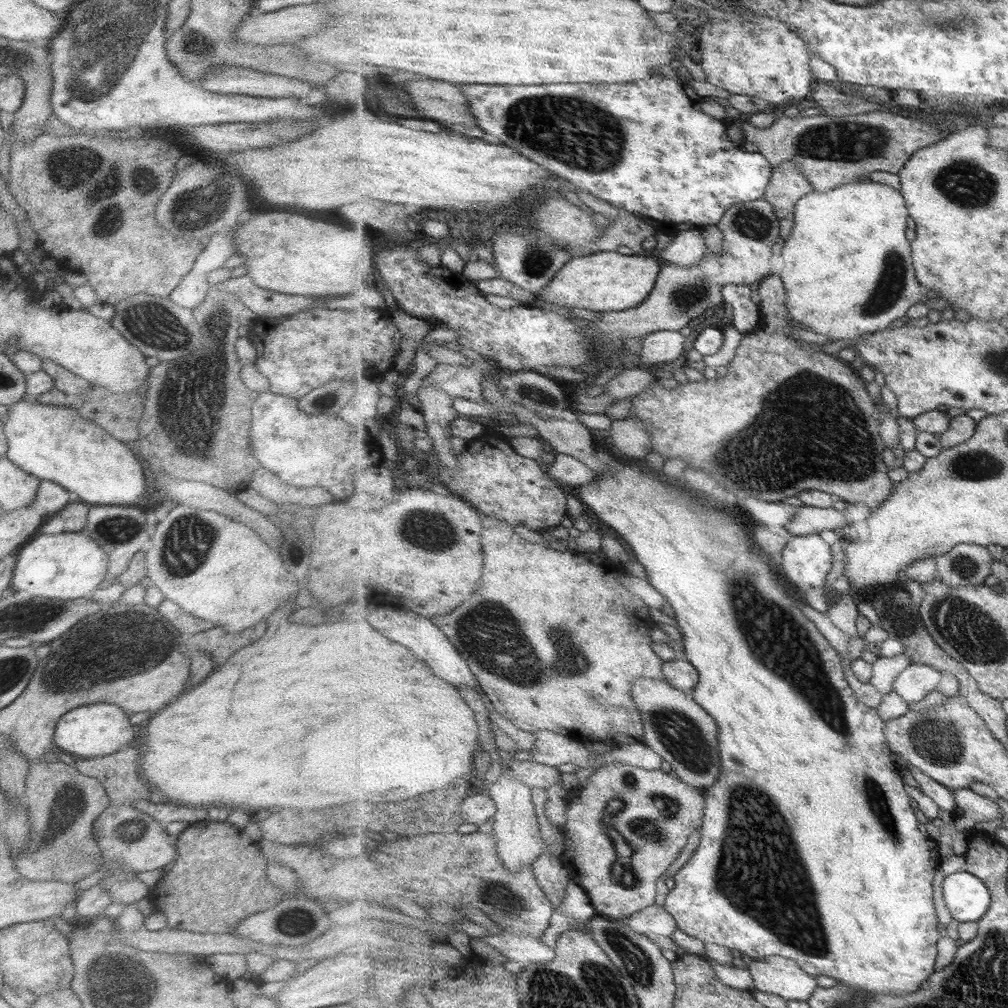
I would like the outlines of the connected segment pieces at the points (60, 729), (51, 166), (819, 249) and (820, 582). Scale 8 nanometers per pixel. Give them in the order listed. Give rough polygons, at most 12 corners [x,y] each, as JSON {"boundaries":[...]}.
{"boundaries":[[[116,704],[66,712],[55,746],[82,758],[106,756],[134,738]],[[44,132],[7,187],[101,303],[168,296],[204,248],[154,218],[179,146]],[[875,180],[796,209],[794,322],[838,342],[925,296],[904,193]],[[793,536],[783,553],[786,577],[816,610],[830,611],[826,580],[832,546]]]}

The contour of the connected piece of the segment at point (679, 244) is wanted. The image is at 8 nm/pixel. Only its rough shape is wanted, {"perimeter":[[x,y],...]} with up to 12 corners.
{"perimeter":[[703,229],[680,232],[660,254],[666,263],[692,267],[710,251]]}

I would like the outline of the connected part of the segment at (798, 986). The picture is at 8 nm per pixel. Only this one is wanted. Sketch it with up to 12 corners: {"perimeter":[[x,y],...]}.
{"perimeter":[[770,956],[748,965],[756,989],[809,1002],[818,978],[797,960]]}

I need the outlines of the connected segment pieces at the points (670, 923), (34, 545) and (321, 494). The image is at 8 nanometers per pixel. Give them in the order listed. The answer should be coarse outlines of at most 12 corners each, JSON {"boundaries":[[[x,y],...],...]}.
{"boundaries":[[[665,905],[646,908],[623,922],[644,935],[672,938],[679,923]],[[81,531],[38,536],[16,555],[11,588],[90,597],[108,554]],[[266,468],[250,488],[283,508],[284,502],[321,506],[336,501],[324,488],[288,486]]]}

